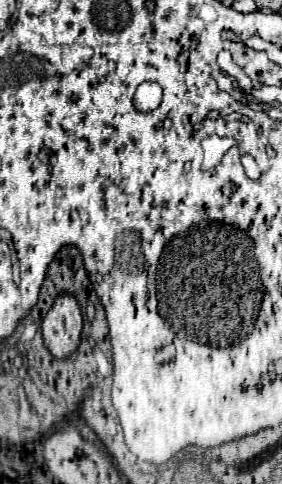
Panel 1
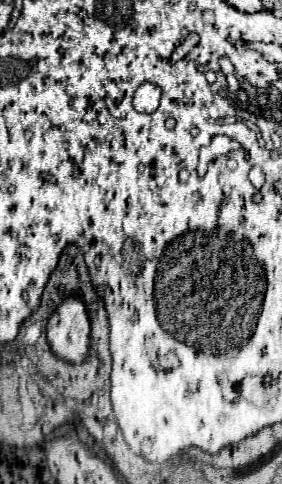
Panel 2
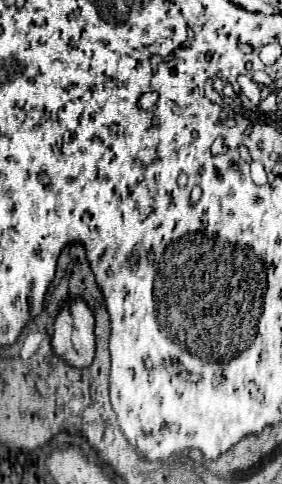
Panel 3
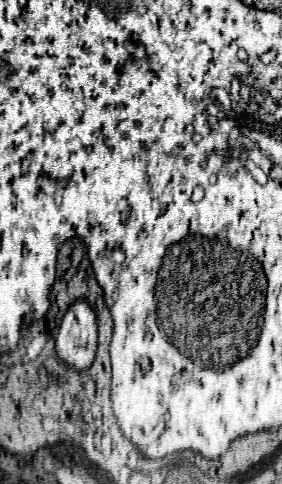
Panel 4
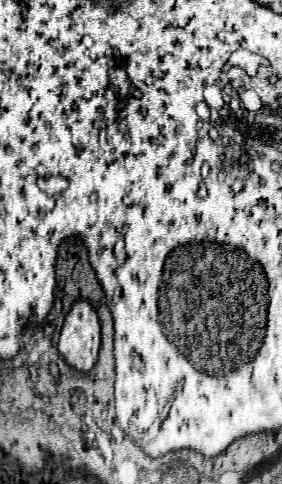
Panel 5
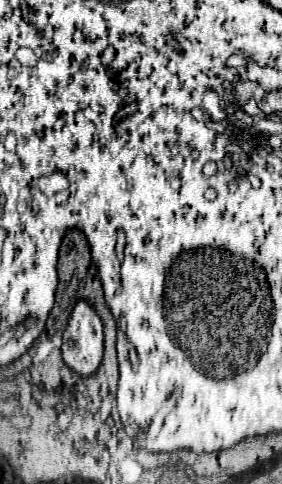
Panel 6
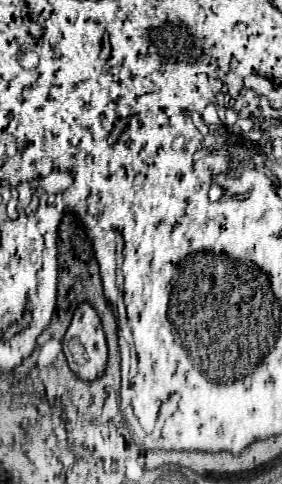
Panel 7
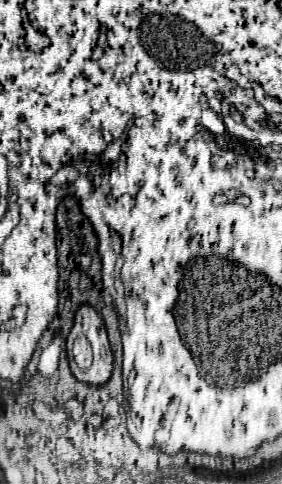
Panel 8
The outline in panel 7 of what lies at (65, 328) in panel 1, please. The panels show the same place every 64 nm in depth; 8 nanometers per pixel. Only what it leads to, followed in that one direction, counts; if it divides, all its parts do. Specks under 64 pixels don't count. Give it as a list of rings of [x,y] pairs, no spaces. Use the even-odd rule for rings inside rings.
[[[84,302],[76,308],[72,324],[64,336],[64,354],[68,358],[68,366],[70,370],[80,378],[80,380],[98,380],[108,366],[108,346],[106,346],[106,336],[102,330],[102,322],[100,316],[96,314],[96,310]],[[72,338],[80,338],[84,348],[86,348],[86,364],[76,364],[72,354],[70,354],[70,340]]]

